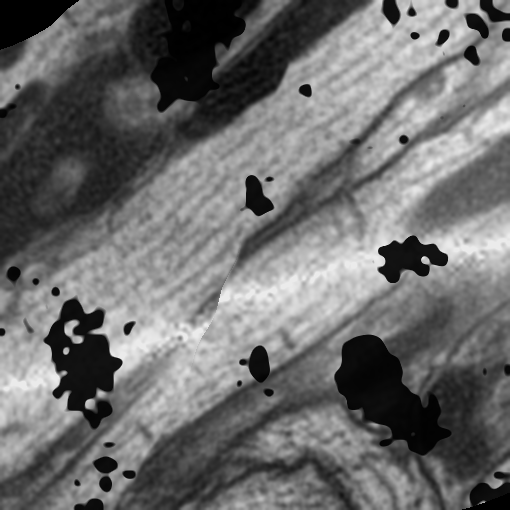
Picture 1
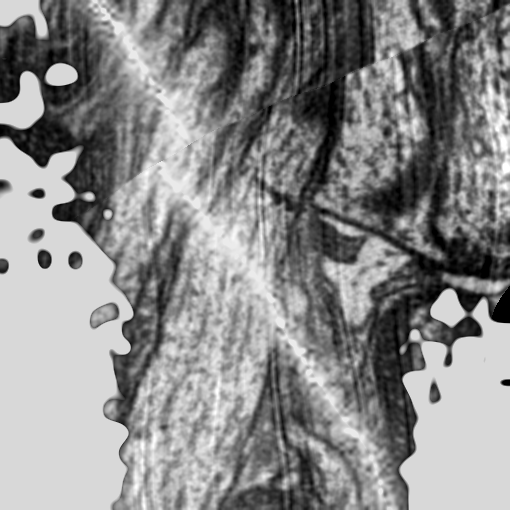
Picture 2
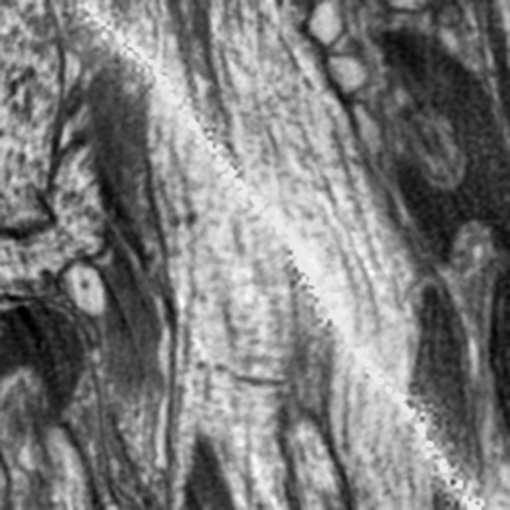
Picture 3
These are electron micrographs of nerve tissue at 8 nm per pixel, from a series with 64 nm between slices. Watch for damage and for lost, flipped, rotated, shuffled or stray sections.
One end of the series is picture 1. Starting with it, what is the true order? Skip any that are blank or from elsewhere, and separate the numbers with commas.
1, 3, 2

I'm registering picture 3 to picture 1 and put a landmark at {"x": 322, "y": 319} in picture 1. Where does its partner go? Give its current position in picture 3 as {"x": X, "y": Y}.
{"x": 184, "y": 265}

